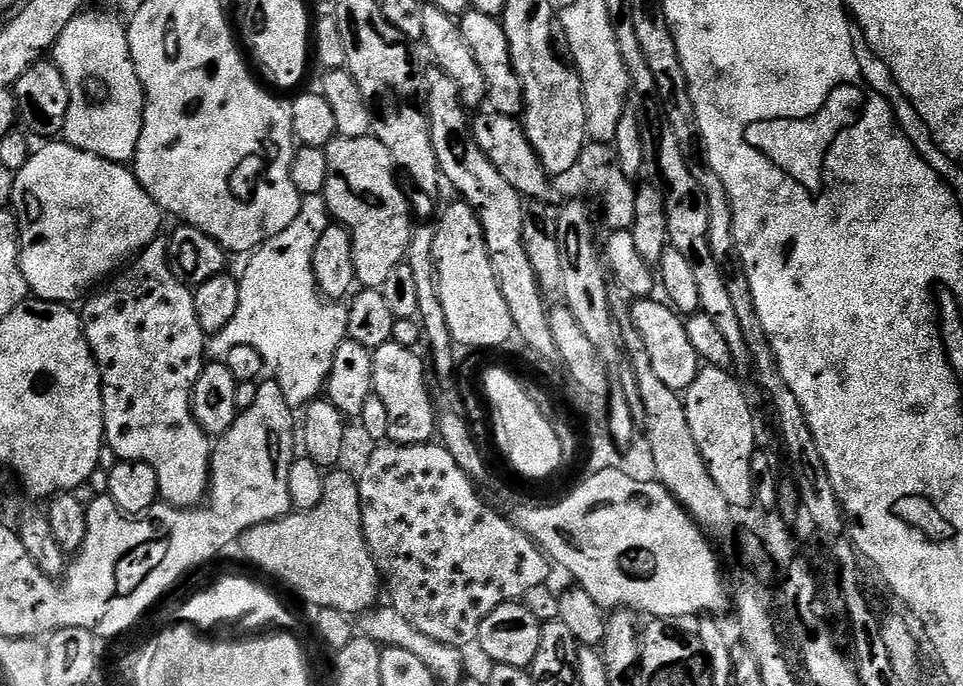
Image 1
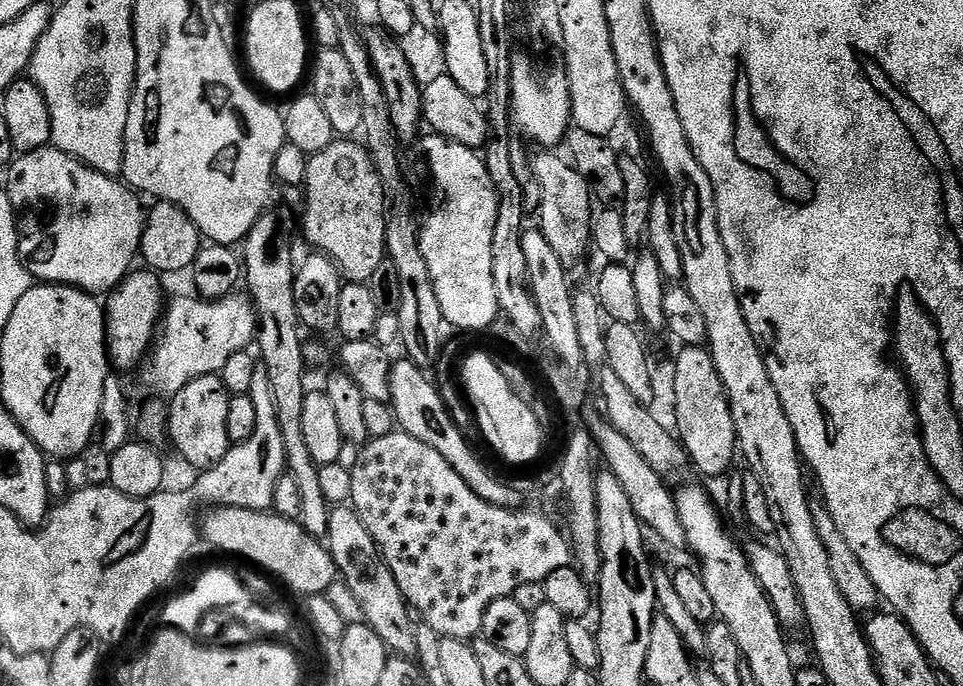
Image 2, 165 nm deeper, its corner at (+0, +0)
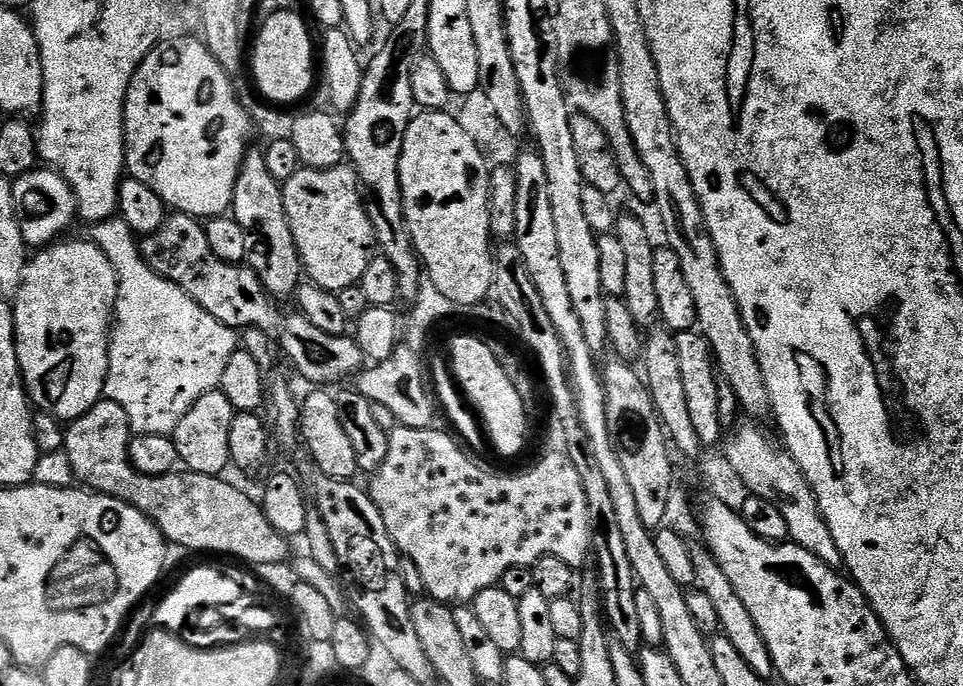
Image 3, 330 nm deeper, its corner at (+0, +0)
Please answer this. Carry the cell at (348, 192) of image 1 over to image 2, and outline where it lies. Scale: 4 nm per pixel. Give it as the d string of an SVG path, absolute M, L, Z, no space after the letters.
M337 138L326 150L313 152L307 157L308 169L302 185L304 204L304 236L313 244L317 253L330 257L349 284L367 284L370 274L386 258L387 222L382 182L375 170L371 154L363 143L352 138Z

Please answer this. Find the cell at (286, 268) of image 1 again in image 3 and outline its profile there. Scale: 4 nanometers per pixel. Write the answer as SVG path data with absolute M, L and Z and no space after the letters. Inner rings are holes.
M117 214L101 224L91 225L91 239L99 244L100 249L110 258L114 266L114 274L118 278L118 298L116 310L110 329L108 342L108 374L104 383L104 396L118 402L122 410L126 410L128 425L133 433L162 434L171 436L172 431L182 422L182 414L194 406L194 402L202 394L217 391L218 381L226 374L226 362L238 351L238 332L228 328L214 318L214 314L206 314L186 290L182 290L165 276L159 276L144 261L140 253L137 233L133 232L124 217ZM148 300L164 300L164 308L172 315L172 328L168 324L148 324Z

